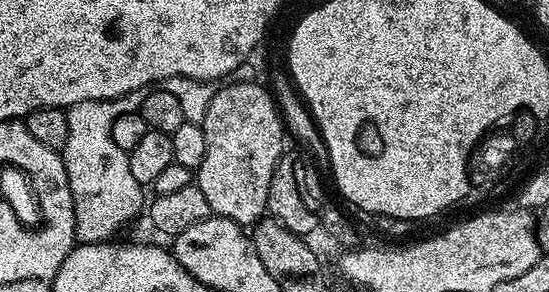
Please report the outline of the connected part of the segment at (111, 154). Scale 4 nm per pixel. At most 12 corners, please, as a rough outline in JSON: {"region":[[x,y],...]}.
{"region":[[146,90],[67,110],[77,240],[116,238],[147,197],[111,123]]}

